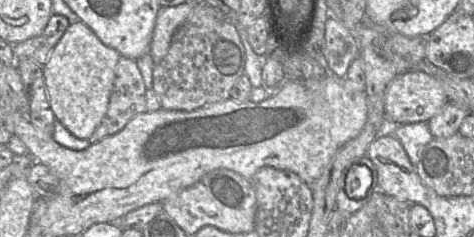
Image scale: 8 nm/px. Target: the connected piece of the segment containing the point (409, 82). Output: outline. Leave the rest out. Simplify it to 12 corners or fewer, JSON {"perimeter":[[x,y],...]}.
{"perimeter":[[418,69],[385,90],[389,123],[428,122],[447,104],[440,82]]}

